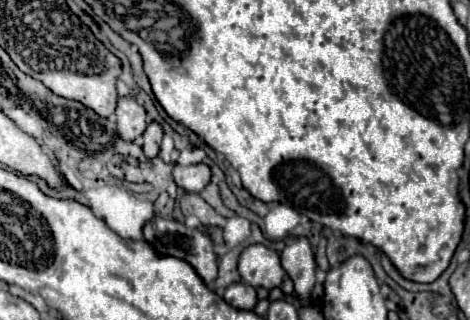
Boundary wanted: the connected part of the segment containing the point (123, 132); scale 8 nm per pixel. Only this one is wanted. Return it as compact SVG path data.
M120 97L116 107L118 137L124 141L136 141L146 129L146 111L134 97Z

